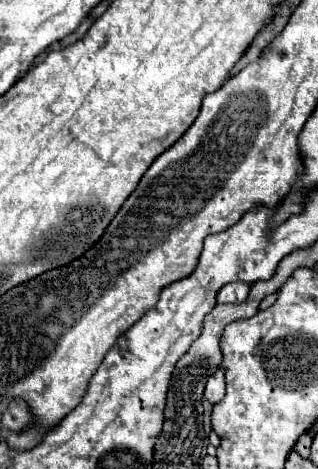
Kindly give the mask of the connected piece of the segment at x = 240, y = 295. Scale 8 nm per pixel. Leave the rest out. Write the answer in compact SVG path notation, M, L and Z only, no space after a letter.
M228 283L226 287L220 289L220 293L216 295L218 303L242 303L248 297L250 285L246 283Z

